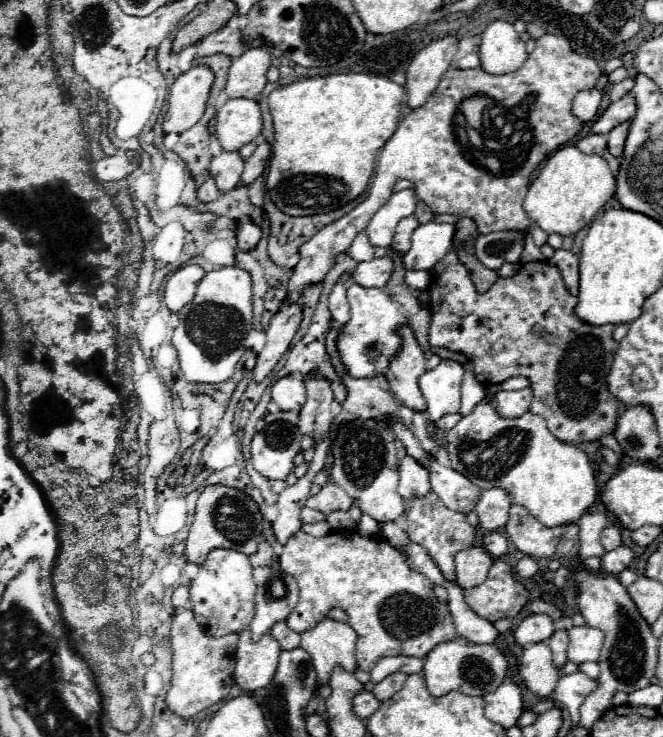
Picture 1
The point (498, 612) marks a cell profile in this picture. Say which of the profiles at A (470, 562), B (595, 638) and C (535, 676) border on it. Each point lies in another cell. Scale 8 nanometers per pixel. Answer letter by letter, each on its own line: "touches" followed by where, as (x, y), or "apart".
A: touches (484, 581)
B: apart
C: apart

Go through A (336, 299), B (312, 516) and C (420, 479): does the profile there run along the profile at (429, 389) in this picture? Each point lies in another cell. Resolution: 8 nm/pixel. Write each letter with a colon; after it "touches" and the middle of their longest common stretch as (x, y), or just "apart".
A: apart
B: apart
C: apart

